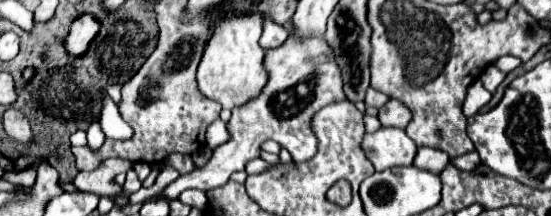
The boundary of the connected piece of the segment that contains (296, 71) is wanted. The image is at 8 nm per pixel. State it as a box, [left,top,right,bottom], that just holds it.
[162,28,346,200]

